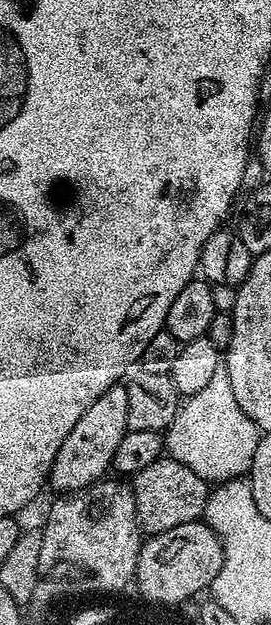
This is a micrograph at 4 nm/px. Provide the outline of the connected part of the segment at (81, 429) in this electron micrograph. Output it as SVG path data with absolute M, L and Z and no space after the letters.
M120 384L109 388L101 395L101 400L73 424L73 432L65 436L65 444L57 448L57 456L51 465L49 486L59 490L60 495L75 494L79 490L89 488L97 481L106 479L112 469L111 461L117 453L117 447L127 435L129 424L129 392L126 385Z

